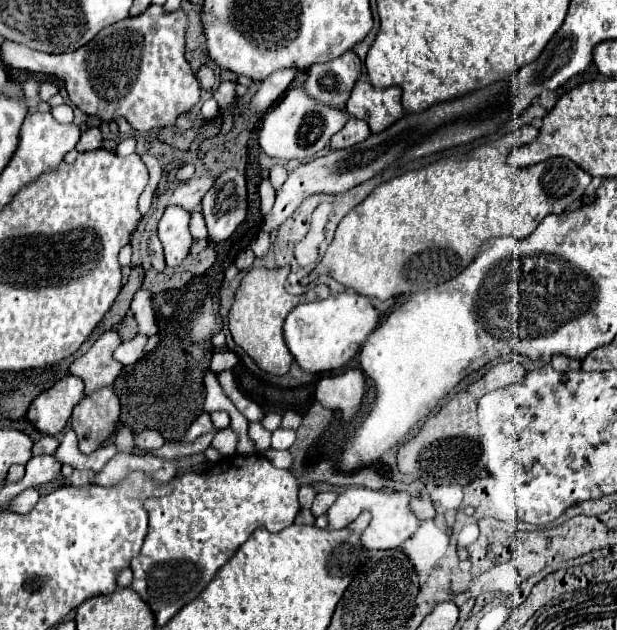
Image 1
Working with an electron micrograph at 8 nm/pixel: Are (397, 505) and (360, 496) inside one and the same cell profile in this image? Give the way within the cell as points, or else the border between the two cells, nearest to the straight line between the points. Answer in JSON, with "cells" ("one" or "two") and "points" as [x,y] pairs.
{"cells":"one","points":[[379,498]]}

